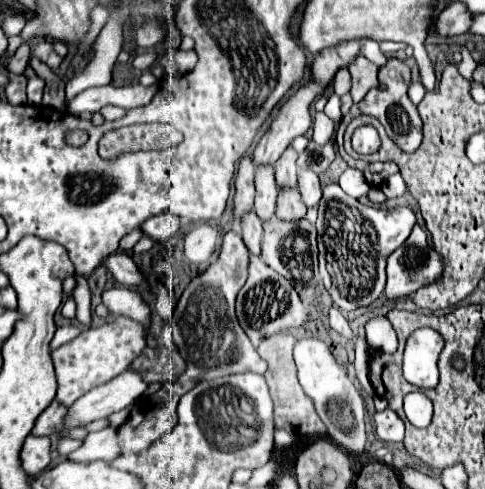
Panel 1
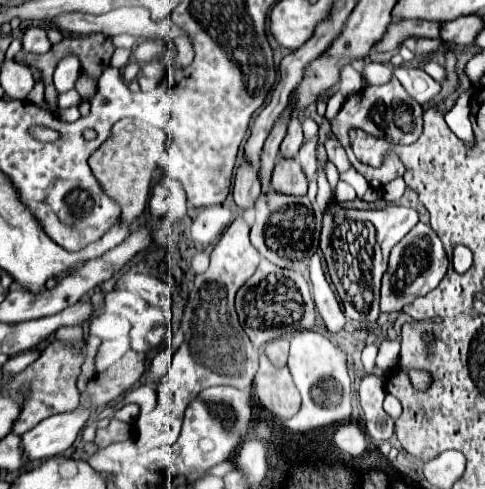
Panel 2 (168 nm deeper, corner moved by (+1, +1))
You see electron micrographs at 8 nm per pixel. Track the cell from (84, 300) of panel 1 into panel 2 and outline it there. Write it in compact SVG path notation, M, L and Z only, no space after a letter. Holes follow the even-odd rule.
M53 341L49 343L41 357L29 365L23 373L19 373L11 387L17 389L19 383L31 383L31 395L23 405L23 411L19 415L19 419L13 425L13 433L23 435L25 431L29 431L31 427L35 427L37 423L41 423L43 419L55 415L55 413L63 413L63 411L71 411L79 405L79 391L75 387L75 379L81 373L83 361L87 357L87 343L85 341L73 341L73 343L63 343L63 341Z

